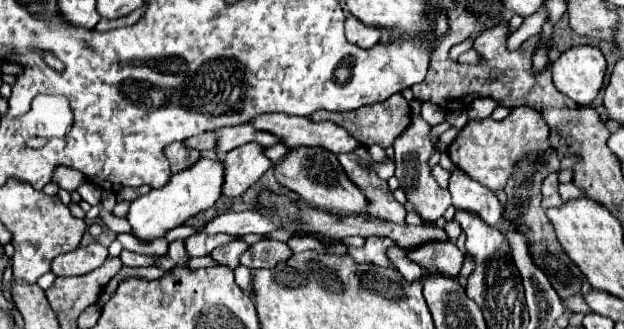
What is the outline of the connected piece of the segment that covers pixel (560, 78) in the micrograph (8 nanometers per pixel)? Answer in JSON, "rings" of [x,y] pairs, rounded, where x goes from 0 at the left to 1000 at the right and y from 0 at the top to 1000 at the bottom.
{"rings":[[[915,143],[883,191],[889,264],[925,319],[944,319],[966,264],[973,191],[957,143]]]}

